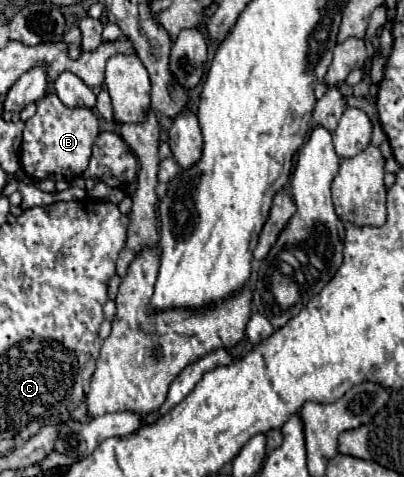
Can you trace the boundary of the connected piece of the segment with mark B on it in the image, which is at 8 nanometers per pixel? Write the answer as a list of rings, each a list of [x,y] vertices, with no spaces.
[[[47,93],[37,101],[37,113],[27,121],[20,147],[20,161],[26,175],[39,181],[66,180],[79,177],[89,165],[89,153],[95,137],[99,135],[99,121],[91,109],[69,109],[57,95]]]

